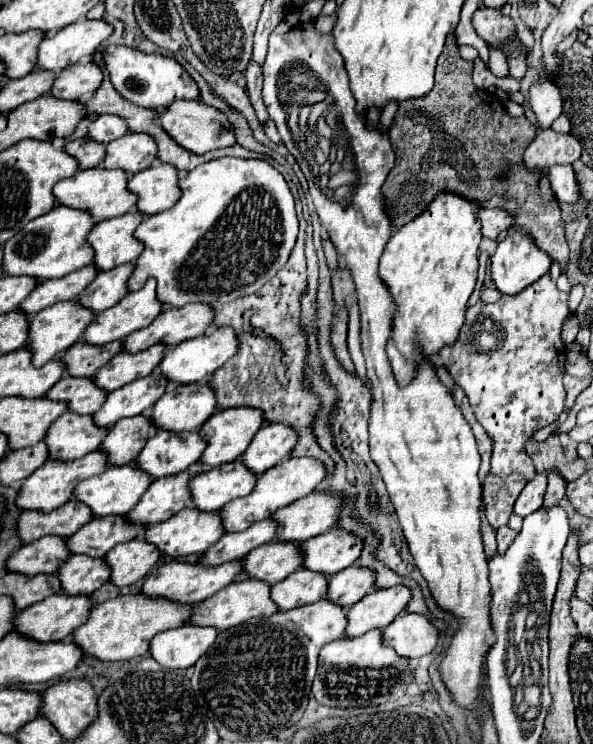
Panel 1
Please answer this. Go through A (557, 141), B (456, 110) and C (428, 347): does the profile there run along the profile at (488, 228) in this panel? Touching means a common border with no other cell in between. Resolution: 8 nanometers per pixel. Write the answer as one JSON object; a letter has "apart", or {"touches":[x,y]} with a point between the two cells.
{"A":"apart","B":{"touches":[501,209]},"C":{"touches":[479,223]}}

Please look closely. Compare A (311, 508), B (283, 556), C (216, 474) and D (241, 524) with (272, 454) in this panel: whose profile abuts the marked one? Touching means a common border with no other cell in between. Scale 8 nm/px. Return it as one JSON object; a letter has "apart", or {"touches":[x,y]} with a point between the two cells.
{"A":"apart","B":"apart","C":{"touches":[247,468]},"D":{"touches":[274,465]}}

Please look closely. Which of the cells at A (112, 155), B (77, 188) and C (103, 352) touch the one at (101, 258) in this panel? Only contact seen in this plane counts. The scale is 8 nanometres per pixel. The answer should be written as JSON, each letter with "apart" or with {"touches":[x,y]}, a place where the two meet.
{"A":"apart","B":{"touches":[115,217]},"C":"apart"}

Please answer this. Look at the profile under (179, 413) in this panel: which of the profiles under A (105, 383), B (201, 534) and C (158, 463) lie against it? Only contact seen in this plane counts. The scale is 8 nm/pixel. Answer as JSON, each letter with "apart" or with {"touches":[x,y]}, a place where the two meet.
{"A":"apart","B":"apart","C":{"touches":[177,431]}}

